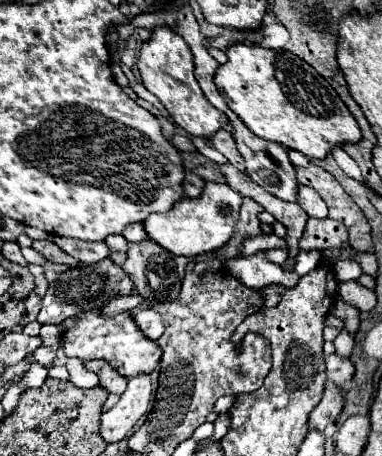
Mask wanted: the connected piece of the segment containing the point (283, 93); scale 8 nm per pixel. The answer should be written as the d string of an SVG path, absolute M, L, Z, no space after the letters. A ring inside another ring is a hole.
M234 44L226 56L228 62L214 76L216 88L256 136L298 150L312 160L326 158L332 148L362 138L354 116L334 88L292 52Z

